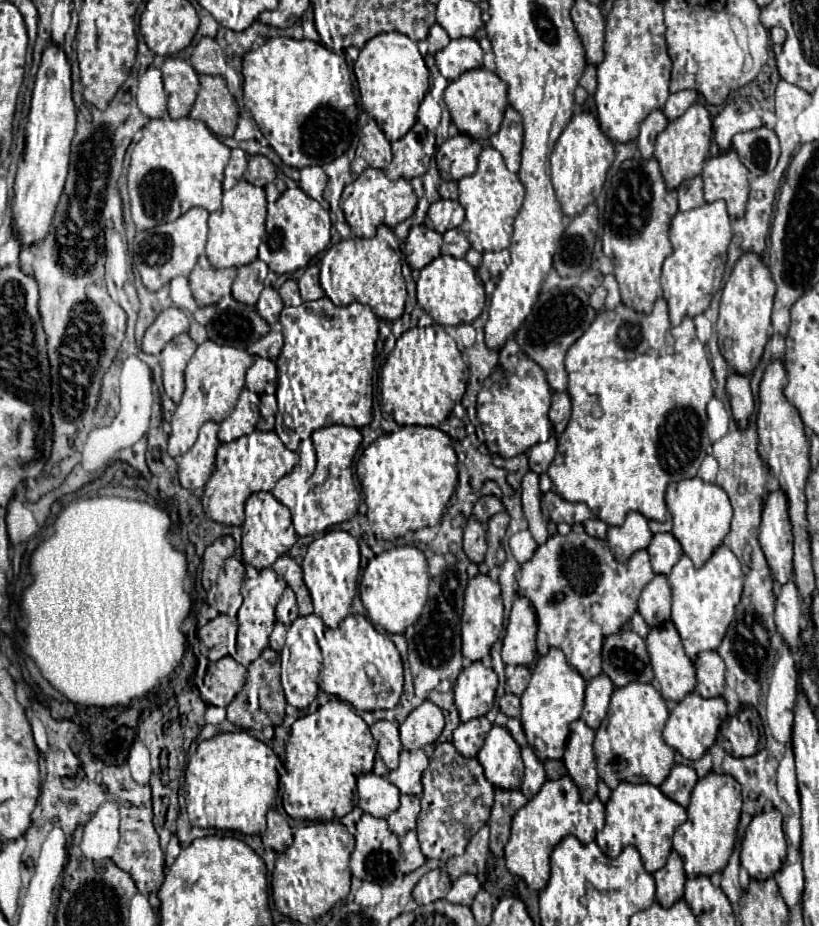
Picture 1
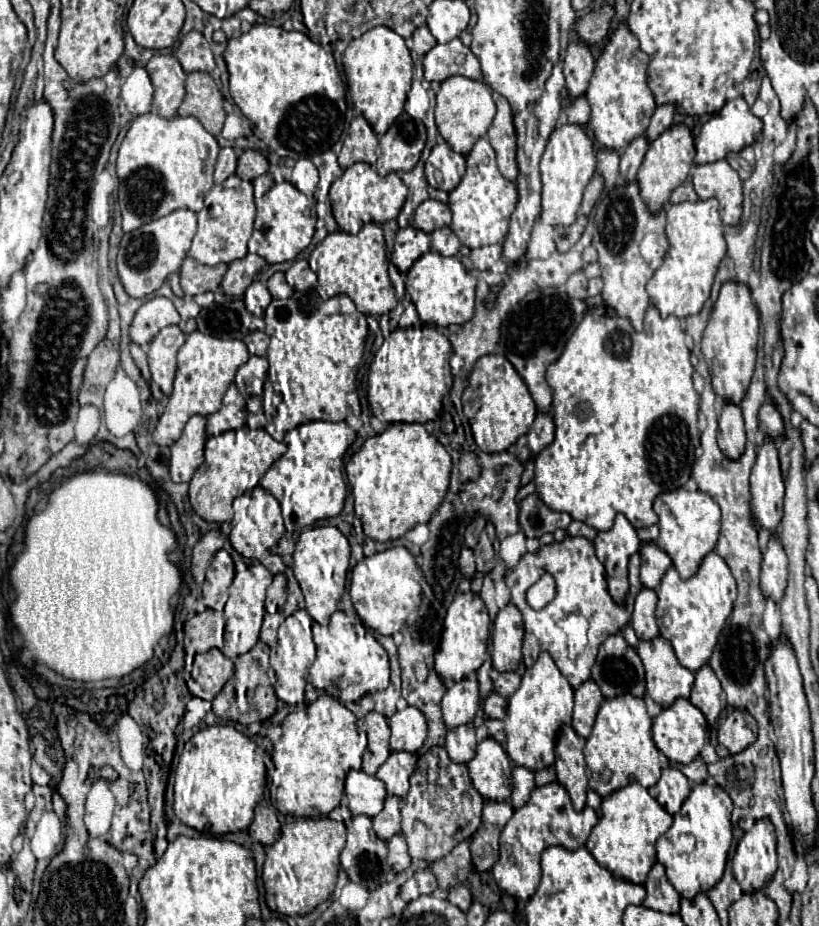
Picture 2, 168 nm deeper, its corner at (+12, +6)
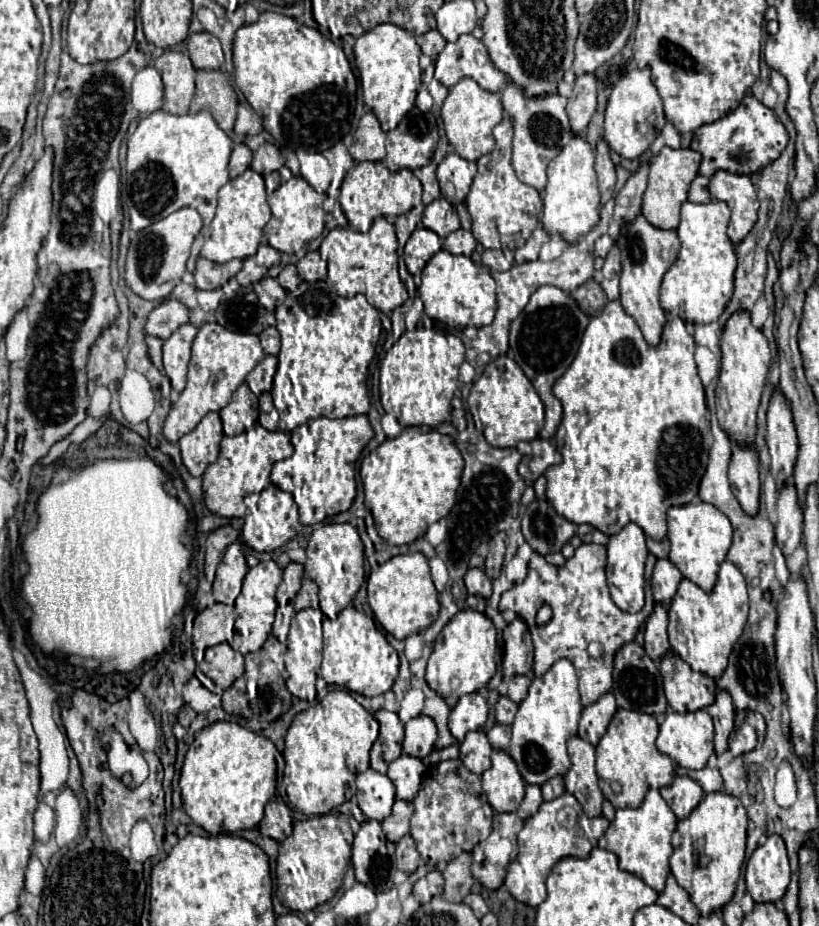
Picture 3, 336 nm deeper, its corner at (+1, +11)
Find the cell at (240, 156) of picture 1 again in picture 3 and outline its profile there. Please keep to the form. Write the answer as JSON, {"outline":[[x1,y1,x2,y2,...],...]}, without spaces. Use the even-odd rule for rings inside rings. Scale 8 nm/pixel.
{"outline":[[244,143,236,145,230,157,230,177,242,175,250,167,250,161,252,161,252,151]]}

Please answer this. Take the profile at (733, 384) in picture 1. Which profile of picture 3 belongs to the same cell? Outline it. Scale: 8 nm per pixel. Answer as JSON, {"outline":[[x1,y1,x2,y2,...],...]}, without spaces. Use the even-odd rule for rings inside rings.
{"outline":[[738,445,734,447,728,475,732,493,738,497,742,509,754,515,758,511,760,499,760,477,758,477,758,455,752,445,746,445,746,449,738,449]]}

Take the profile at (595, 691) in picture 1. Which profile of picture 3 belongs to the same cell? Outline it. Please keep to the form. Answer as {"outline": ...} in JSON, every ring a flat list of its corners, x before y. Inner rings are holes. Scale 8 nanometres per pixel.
{"outline":[[604,693,596,703,584,707,582,719,578,725,578,737,596,745,600,741,600,737,606,733,606,727,608,727,612,715,616,713,616,709,618,707,616,707,612,693]]}

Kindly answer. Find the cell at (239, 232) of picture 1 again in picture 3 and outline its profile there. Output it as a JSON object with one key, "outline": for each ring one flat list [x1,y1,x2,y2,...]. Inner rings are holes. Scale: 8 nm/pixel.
{"outline":[[246,169,242,175,238,175,236,179,230,179,218,191,216,217,204,235,204,247,200,255,214,263,226,263,230,259,252,257,258,251,262,229,270,221,270,215,272,213,266,203,266,189,264,189,262,175,252,169]]}

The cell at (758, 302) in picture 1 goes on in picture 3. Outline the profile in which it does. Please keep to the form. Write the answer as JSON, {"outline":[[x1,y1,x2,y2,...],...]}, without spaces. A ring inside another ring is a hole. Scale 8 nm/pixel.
{"outline":[[734,313,734,317,726,321,726,329,722,331,720,349,722,371,716,387,716,409,720,427,730,433,734,443,752,443,756,433,756,411,772,359,768,339,764,337,762,329,752,323,750,313]]}

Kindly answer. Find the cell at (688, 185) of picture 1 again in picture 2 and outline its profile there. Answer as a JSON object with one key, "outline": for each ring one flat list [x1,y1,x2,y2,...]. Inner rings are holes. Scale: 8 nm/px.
{"outline":[[687,178,681,186,677,186,675,190,673,190,673,194,671,194,671,204,677,204,677,202,685,202,685,200,689,200,689,202,695,202,699,196,695,194,695,190,693,190,693,182,691,182,691,178]]}

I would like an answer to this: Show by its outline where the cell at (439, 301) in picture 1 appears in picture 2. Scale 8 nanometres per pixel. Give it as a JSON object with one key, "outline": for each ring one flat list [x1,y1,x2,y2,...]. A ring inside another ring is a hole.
{"outline":[[435,252,423,254,407,272,405,290,415,304,419,318,423,322,435,326,451,326,451,324,465,324,475,310,475,288,477,278,471,276,457,256,445,258]]}

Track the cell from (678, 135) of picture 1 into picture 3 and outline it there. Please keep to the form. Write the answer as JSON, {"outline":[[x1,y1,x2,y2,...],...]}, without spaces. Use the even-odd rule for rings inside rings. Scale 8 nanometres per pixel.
{"outline":[[668,145,652,157,650,175,648,175,648,189,644,193,642,215,660,229,676,229,680,223,680,205,686,201,688,187,692,179,698,175,702,155,694,149,670,149]]}

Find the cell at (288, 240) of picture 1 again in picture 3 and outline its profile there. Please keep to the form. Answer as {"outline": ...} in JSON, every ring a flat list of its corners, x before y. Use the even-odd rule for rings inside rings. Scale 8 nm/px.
{"outline":[[292,177,290,181,282,183,272,195,268,195,268,203,272,209,272,219,264,227,264,235,268,237,268,243,280,253,294,255,300,249,304,249,306,243,320,237,324,231,324,219,326,219,322,201,324,201,324,195,316,193,302,177]]}

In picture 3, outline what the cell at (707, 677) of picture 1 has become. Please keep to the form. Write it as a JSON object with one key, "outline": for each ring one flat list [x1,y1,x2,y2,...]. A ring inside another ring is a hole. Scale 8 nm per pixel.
{"outline":[[718,689,714,703,708,705,706,711,714,719,714,747,716,753,720,753,728,747,728,735,734,727,734,703,730,693,726,693,726,689]]}

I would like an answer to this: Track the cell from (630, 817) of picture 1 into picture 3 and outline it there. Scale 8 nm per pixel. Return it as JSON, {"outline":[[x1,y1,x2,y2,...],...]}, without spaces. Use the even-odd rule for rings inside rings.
{"outline":[[650,789,642,801,640,807,636,809,618,809,616,819,610,823,606,833,600,837,598,847,614,853,618,857,618,865,622,871,634,873,640,877,646,885,650,885,654,891,662,891,666,883,666,875,670,871,668,859,672,855,672,833,676,829,676,815,674,811,666,805,666,801,660,797,658,789]]}

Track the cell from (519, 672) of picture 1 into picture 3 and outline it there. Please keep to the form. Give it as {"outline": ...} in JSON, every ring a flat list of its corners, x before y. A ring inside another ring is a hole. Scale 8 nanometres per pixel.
{"outline":[[526,675,510,677,510,679,506,679,506,685,508,685,508,697,514,703,520,703,526,697,526,691,528,691,528,685,530,685,530,677,526,677]]}

